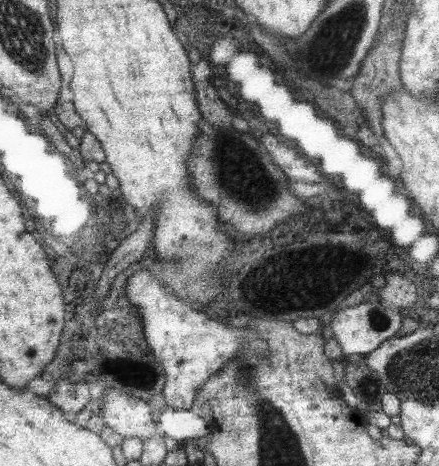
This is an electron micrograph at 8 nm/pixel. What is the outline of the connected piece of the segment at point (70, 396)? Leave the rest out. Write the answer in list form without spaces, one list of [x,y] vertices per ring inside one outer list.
[[[57,379],[46,396],[59,411],[75,416],[82,409],[92,406],[91,395],[85,384],[75,384]]]

